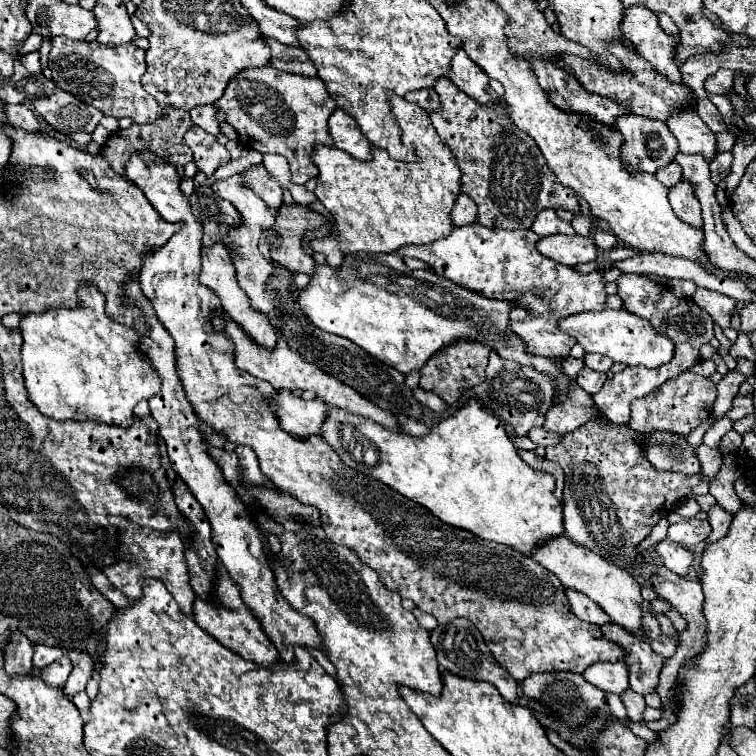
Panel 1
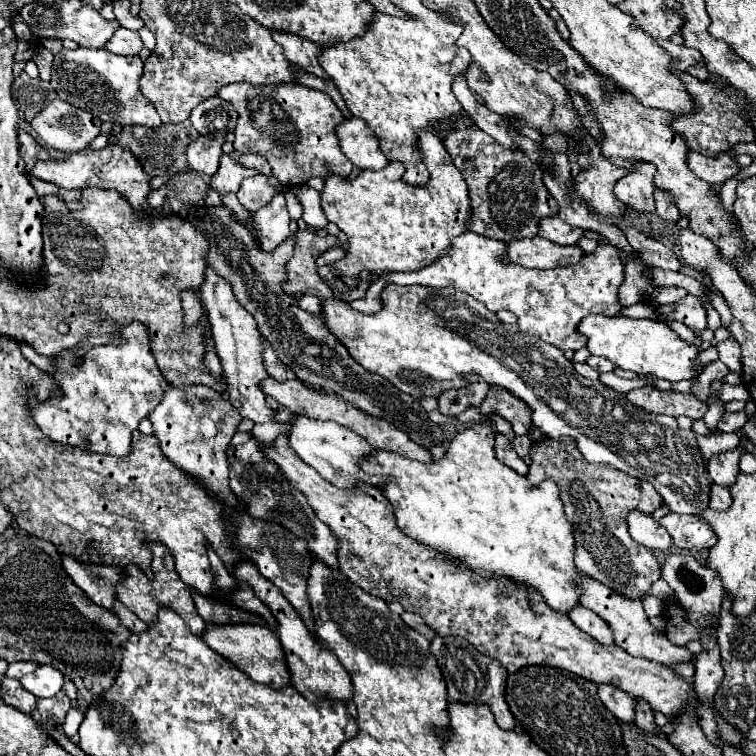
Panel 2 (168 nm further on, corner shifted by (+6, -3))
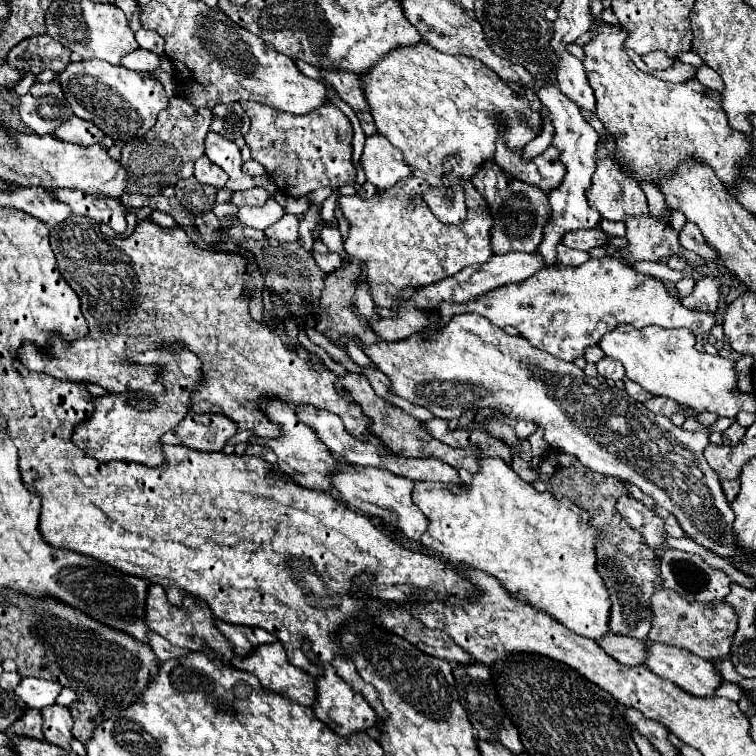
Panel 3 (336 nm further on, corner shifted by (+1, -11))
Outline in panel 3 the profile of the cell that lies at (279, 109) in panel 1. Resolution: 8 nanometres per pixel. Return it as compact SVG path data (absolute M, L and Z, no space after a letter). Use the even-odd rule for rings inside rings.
M241 101L241 107L251 119L251 131L245 135L251 157L265 167L283 195L303 197L319 187L339 189L355 183L355 167L351 161L353 127L335 105L327 103L317 113L299 117L283 115L281 111L251 101Z

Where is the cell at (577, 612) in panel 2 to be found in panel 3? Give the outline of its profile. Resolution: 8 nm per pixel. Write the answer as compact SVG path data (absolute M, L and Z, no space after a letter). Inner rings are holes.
M611 633L607 635L607 639L603 639L603 643L599 643L599 647L603 647L619 663L629 665L629 667L643 665L647 659L647 645L643 641L627 639L623 635Z

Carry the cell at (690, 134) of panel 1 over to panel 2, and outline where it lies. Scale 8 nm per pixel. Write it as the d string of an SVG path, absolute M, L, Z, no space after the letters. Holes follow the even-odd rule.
M688 151L686 163L688 163L690 171L706 183L724 183L740 171L740 167L734 163L734 157L730 155L730 151L720 151L714 157L700 155L698 151Z

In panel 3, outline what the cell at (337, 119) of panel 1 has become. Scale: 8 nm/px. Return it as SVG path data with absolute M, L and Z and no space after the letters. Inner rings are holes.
M383 135L367 137L361 163L365 167L367 181L371 181L377 189L395 187L395 183L411 175L403 153L395 149Z

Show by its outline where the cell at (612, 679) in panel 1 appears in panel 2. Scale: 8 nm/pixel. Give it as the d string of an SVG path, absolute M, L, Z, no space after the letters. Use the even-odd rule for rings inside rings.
M612 683L598 685L598 699L622 723L632 723L634 721L634 699L626 691L622 691L620 687L616 687Z

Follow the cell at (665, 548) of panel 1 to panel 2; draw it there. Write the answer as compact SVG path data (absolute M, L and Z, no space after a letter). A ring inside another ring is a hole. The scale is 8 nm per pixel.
M638 511L630 513L628 515L628 527L630 527L632 539L638 541L640 545L648 547L650 551L664 553L664 555L674 551L670 535L650 515L644 515L644 513L638 513Z

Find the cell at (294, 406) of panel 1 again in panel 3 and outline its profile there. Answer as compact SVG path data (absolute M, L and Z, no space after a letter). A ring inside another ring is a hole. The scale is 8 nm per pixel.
M343 463L341 471L333 477L333 487L337 495L355 511L361 511L369 517L377 517L381 525L391 531L397 531L405 539L419 541L421 535L427 531L429 519L421 513L421 509L413 503L413 481L403 479L399 475L391 475L389 471L377 471L375 467L355 467Z

